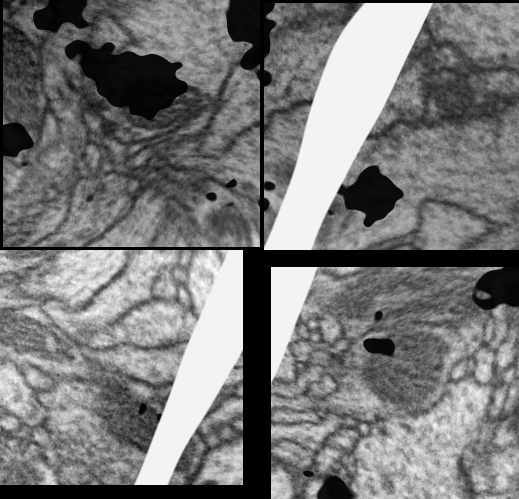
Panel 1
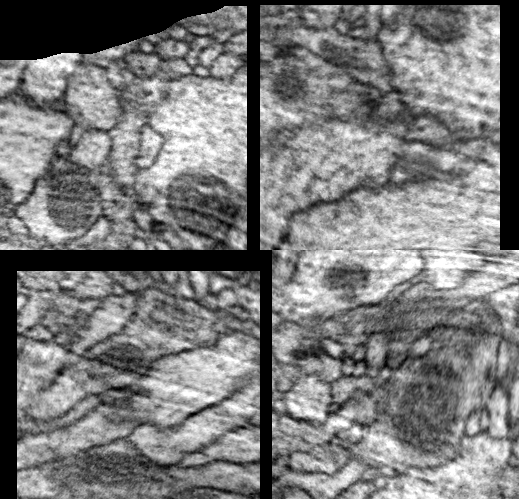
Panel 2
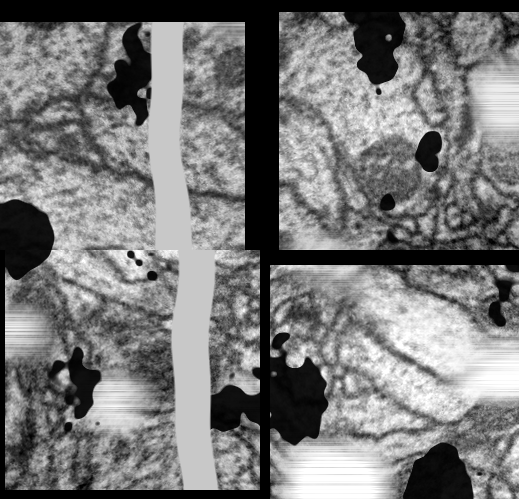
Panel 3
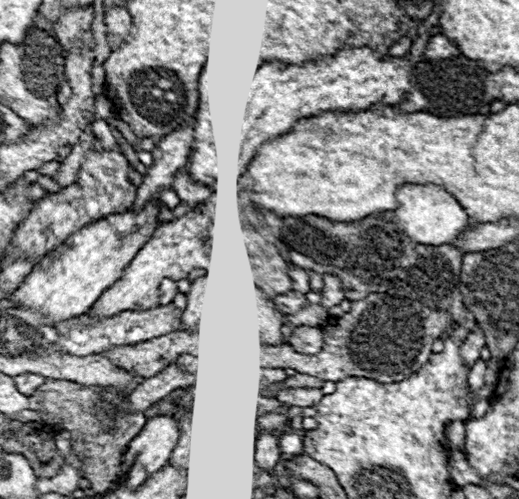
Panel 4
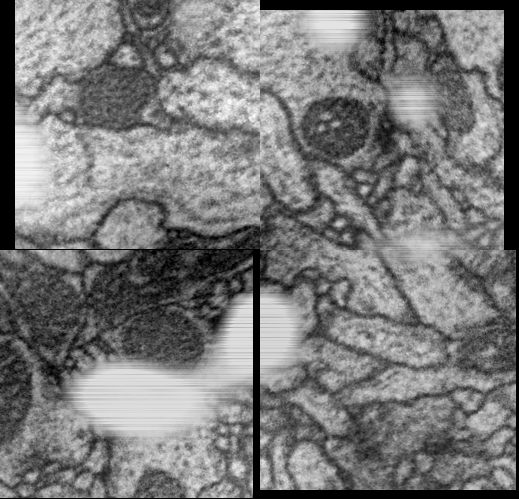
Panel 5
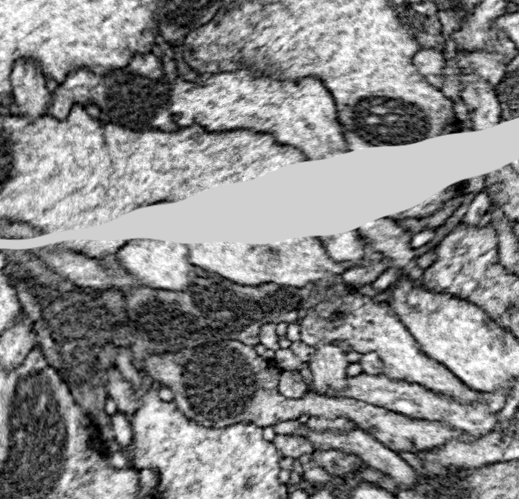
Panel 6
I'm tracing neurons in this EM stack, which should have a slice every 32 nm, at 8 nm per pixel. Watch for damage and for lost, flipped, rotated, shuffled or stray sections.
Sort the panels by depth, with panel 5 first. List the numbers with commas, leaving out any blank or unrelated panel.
5, 4, 6, 1, 2, 3

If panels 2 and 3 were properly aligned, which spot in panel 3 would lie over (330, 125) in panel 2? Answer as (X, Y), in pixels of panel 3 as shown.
(191, 114)

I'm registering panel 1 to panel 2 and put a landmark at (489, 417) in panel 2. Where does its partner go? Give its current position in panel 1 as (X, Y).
(475, 365)

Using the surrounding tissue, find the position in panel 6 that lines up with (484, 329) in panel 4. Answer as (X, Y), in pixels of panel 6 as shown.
(107, 376)

